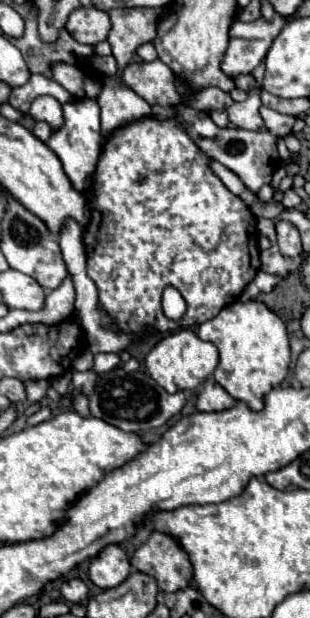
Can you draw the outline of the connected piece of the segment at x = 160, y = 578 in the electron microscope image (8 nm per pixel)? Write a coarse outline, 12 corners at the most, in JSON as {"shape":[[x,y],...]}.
{"shape":[[151,531],[131,567],[153,575],[167,593],[193,581],[177,537]]}

